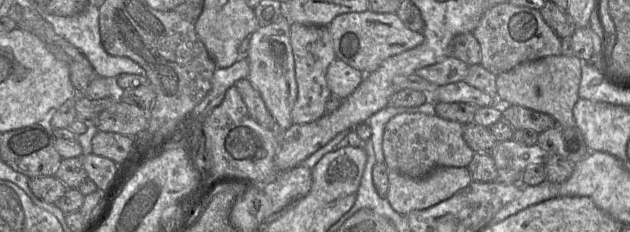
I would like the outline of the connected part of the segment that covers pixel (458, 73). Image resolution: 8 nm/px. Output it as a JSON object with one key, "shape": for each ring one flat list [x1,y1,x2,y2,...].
{"shape":[[446,57,439,63,421,68,416,71,418,75,438,87,462,82,465,80,469,65,454,57]]}

